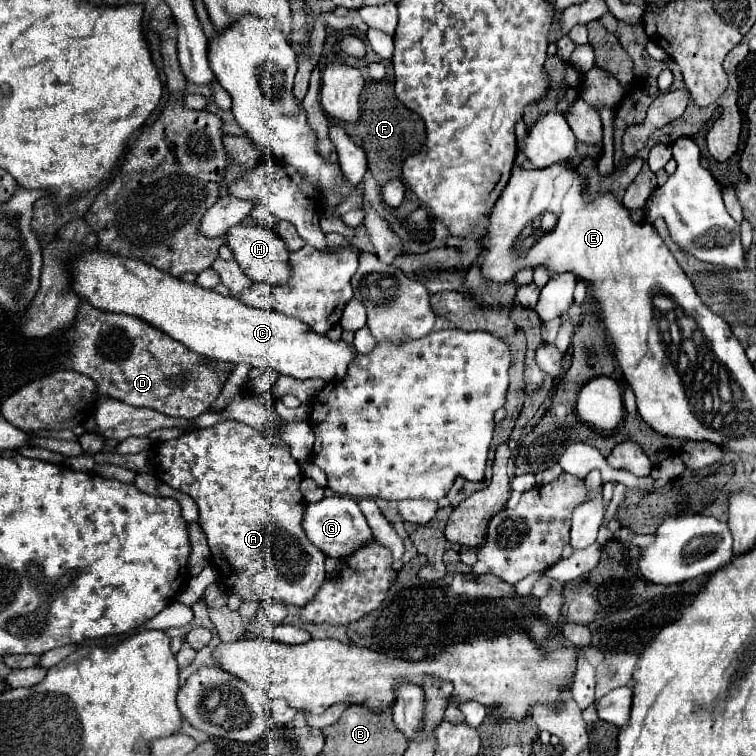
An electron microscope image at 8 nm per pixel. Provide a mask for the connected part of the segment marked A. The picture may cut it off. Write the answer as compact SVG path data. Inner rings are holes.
M224 421L224 423L218 423L210 429L196 429L192 431L192 435L182 435L178 439L172 439L172 441L164 441L164 443L158 443L154 445L154 453L158 457L158 479L164 481L166 485L182 491L182 493L188 493L196 505L198 505L198 511L200 511L200 527L206 535L206 539L210 541L210 549L212 549L212 565L220 571L220 583L232 591L236 591L238 595L242 595L244 601L284 601L284 603L290 603L290 605L298 605L298 607L304 607L314 595L316 591L322 587L322 583L326 581L326 573L324 573L324 553L320 553L320 549L316 549L306 537L304 537L304 531L300 527L302 523L302 513L304 513L304 497L300 493L300 481L302 481L302 471L296 463L296 459L292 459L290 455L290 449L280 441L280 443L272 443L272 439L264 439L264 435L260 435L258 429L246 425L246 423L238 423L238 421Z

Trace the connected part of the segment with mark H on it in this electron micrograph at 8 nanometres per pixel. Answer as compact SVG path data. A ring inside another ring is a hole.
M240 223L236 227L230 227L226 243L234 251L236 263L240 265L240 269L256 283L280 285L280 283L288 281L288 275L292 275L292 269L288 267L290 251L288 251L288 247L284 247L284 239L280 239L274 229L266 229L260 225L258 227L244 227Z

